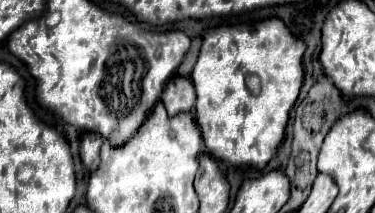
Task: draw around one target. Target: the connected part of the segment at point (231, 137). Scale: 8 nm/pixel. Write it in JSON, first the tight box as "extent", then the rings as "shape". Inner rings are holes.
{"extent":[190,17,306,169],"shape":[[[268,17],[252,27],[214,27],[204,33],[200,57],[190,77],[196,89],[196,123],[206,151],[214,159],[262,169],[274,157],[304,79],[304,51],[306,43],[292,37],[278,17]],[[248,75],[260,77],[258,95],[246,87]]]}

